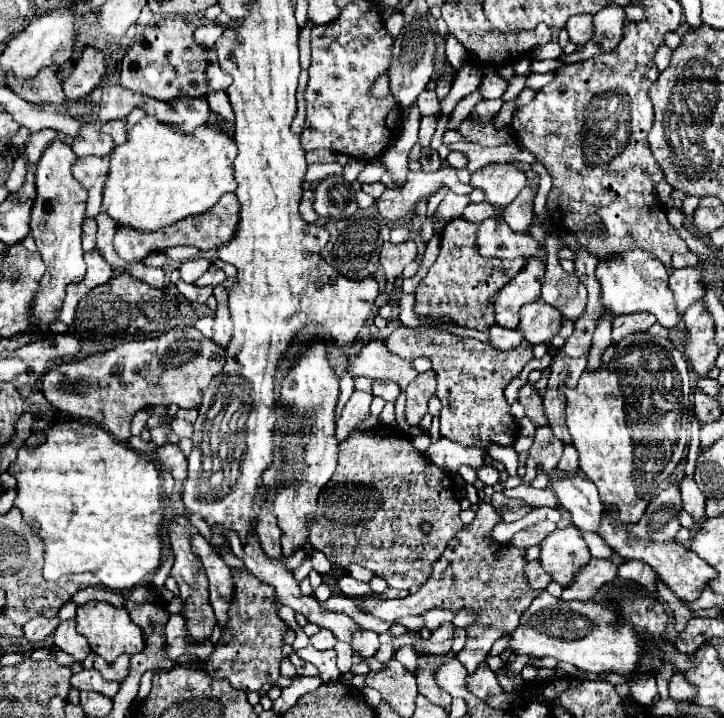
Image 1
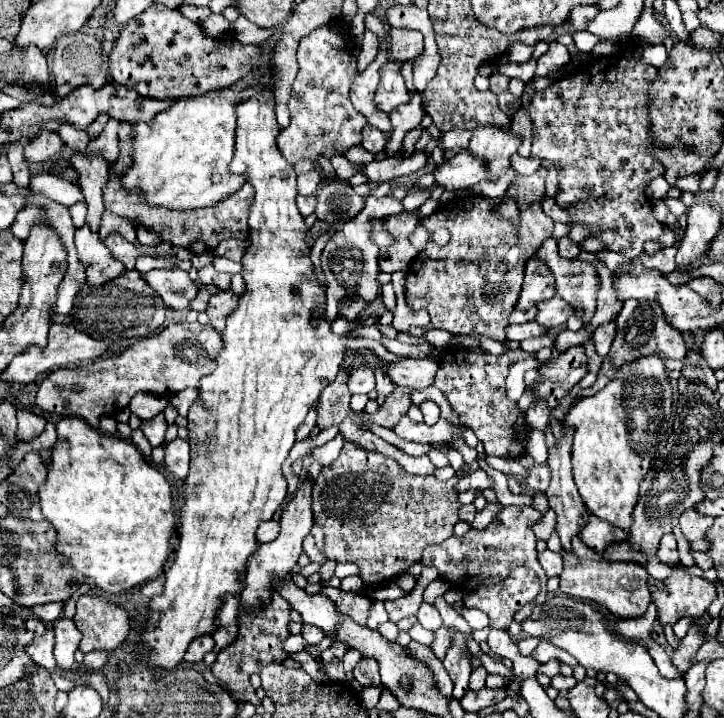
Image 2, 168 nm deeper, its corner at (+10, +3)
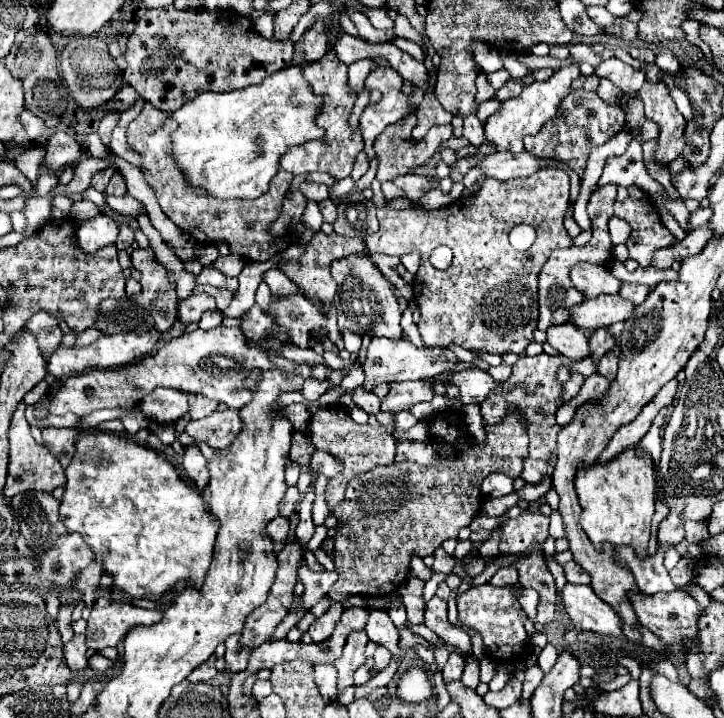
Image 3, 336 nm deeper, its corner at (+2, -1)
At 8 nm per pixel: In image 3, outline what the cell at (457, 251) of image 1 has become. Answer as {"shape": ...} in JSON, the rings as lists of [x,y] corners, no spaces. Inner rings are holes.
{"shape":[[[540,168],[538,172],[534,172],[532,176],[528,178],[516,178],[516,180],[508,180],[508,182],[498,182],[498,180],[486,180],[484,186],[472,194],[472,196],[466,196],[466,198],[458,198],[454,200],[452,204],[444,206],[444,208],[438,208],[438,210],[432,210],[432,212],[420,212],[416,206],[414,208],[408,208],[408,210],[392,210],[392,208],[378,208],[378,222],[380,222],[380,228],[376,234],[368,236],[366,238],[366,246],[368,246],[368,252],[382,252],[382,254],[390,256],[403,256],[405,254],[412,253],[414,251],[422,254],[422,266],[416,274],[416,280],[414,280],[414,296],[416,296],[416,302],[418,302],[418,308],[420,308],[420,322],[418,322],[418,330],[420,330],[420,336],[422,340],[426,342],[426,346],[448,346],[450,342],[470,350],[470,348],[476,348],[476,350],[482,350],[482,352],[494,352],[494,354],[502,354],[502,352],[522,352],[530,342],[532,342],[532,332],[536,330],[536,322],[538,322],[538,272],[540,268],[544,266],[544,262],[548,260],[548,256],[552,254],[552,250],[556,248],[566,248],[570,246],[570,236],[568,232],[564,230],[564,214],[566,214],[566,206],[568,206],[568,200],[570,200],[570,176],[560,170],[560,168]],[[516,224],[532,224],[538,232],[538,238],[534,242],[532,248],[528,248],[526,252],[518,252],[518,250],[512,250],[510,242],[508,242],[508,232],[512,230],[512,226]],[[440,244],[446,244],[452,248],[454,252],[454,260],[450,264],[450,268],[446,270],[438,270],[430,264],[430,254],[436,246]]]}

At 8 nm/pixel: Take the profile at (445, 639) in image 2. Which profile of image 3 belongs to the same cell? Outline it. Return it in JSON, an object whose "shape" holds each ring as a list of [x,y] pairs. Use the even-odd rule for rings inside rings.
{"shape":[[[452,652],[442,670],[442,676],[444,676],[444,680],[460,680],[462,670],[464,670],[464,658],[458,652]]]}

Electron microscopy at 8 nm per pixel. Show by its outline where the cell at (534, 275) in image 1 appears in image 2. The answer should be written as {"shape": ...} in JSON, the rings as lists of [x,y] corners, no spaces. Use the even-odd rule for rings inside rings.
{"shape":[[[532,258],[528,262],[528,272],[524,278],[524,288],[520,294],[520,304],[516,304],[516,312],[512,312],[512,324],[522,324],[534,320],[536,304],[548,300],[556,294],[552,272],[540,258]]]}

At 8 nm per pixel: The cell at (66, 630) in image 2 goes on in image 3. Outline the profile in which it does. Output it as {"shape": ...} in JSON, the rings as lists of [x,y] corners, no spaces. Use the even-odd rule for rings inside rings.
{"shape":[[[74,634],[74,638],[64,646],[64,658],[72,672],[80,672],[80,670],[88,668],[86,636],[84,634]]]}

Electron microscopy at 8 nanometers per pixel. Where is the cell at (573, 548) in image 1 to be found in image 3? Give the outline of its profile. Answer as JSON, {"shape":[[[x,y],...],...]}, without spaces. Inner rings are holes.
{"shape":[[[638,590],[638,592],[630,592],[630,600],[632,600],[638,622],[642,626],[646,626],[650,632],[654,632],[658,638],[662,638],[668,646],[682,642],[682,638],[696,636],[696,632],[698,632],[696,624],[698,624],[698,616],[700,616],[702,608],[690,594],[686,594],[682,590],[672,590],[672,592],[658,592],[656,596],[644,596]]]}

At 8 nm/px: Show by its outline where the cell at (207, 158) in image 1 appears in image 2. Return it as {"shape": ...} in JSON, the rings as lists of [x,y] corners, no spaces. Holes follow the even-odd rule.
{"shape":[[[248,86],[240,92],[226,88],[178,98],[150,122],[136,122],[134,166],[124,176],[122,184],[126,188],[142,188],[150,204],[172,210],[214,206],[234,196],[246,182],[246,176],[228,170],[234,156],[236,106],[252,98],[258,90],[258,86]]]}

